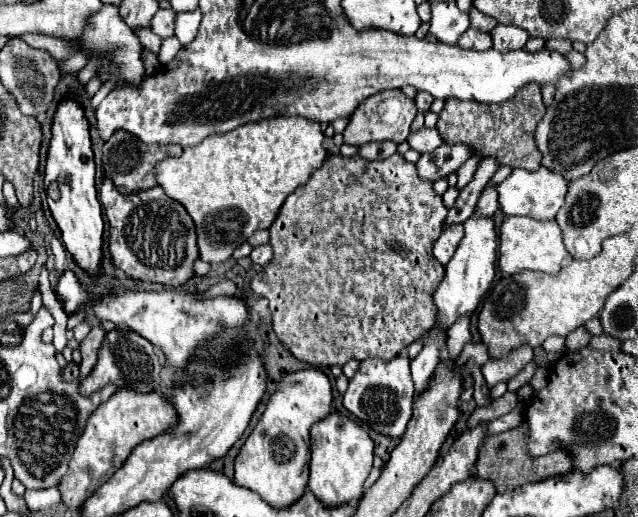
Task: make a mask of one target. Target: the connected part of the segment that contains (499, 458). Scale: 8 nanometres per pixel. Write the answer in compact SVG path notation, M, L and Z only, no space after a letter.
M518 426L514 430L508 430L508 432L496 434L496 436L486 436L486 440L482 442L482 446L478 450L476 478L490 480L498 494L518 488L522 484L528 484L528 482L544 480L546 476L556 476L556 474L564 474L564 472L572 470L572 462L566 452L552 452L552 454L546 454L540 458L528 458L524 434L526 434L526 428Z

